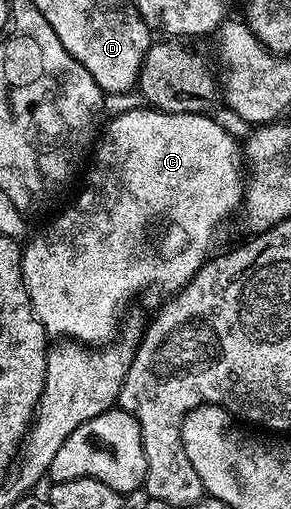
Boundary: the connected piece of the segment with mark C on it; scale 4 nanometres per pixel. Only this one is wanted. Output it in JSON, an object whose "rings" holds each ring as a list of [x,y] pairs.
{"rings":[[[142,105],[139,109],[131,109],[131,113],[112,116],[108,121],[110,123],[104,124],[103,134],[92,152],[93,168],[85,179],[85,188],[78,193],[77,200],[62,215],[55,216],[42,231],[35,232],[33,240],[31,235],[21,253],[23,285],[29,294],[33,311],[37,314],[37,320],[45,326],[46,336],[60,337],[65,341],[76,341],[86,345],[112,344],[119,335],[121,314],[136,295],[141,295],[144,291],[162,291],[162,296],[169,297],[182,291],[195,277],[195,273],[199,273],[199,269],[214,254],[213,246],[217,243],[217,234],[220,233],[221,226],[233,214],[235,216],[238,214],[243,202],[242,144],[234,139],[231,133],[227,133],[227,129],[222,129],[213,119],[212,114],[167,113]]]}

